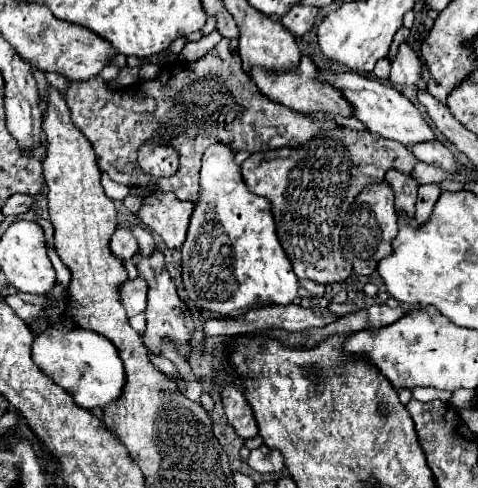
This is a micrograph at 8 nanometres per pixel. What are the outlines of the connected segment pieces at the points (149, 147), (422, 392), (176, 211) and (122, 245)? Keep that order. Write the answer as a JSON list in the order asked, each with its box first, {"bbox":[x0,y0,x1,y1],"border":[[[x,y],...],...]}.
[{"bbox":[138,143,178,177],"border":[[[144,143],[138,149],[138,165],[152,177],[170,177],[178,171],[178,153],[172,145]]]},{"bbox":[411,387,452,403],"border":[[[415,387],[411,391],[413,398],[424,403],[435,399],[449,401],[452,396],[452,392],[450,391],[439,390],[432,387]]]},{"bbox":[136,193,194,249],"border":[[[152,193],[142,199],[136,217],[158,233],[168,249],[180,249],[182,239],[186,239],[186,223],[190,223],[192,209],[194,203],[180,201],[174,193]]]},{"bbox":[110,229,138,259],"border":[[[116,229],[110,241],[110,249],[118,259],[132,259],[138,253],[138,241],[130,229]]]}]

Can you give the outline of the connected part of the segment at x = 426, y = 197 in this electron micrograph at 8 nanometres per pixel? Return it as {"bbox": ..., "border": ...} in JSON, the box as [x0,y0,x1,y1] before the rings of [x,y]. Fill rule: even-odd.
{"bbox":[416,183,440,225],"border":[[[430,183],[430,185],[420,185],[418,189],[418,199],[416,199],[416,221],[420,225],[424,225],[428,219],[430,219],[430,213],[432,213],[432,207],[434,203],[438,201],[440,197],[440,187]]]}

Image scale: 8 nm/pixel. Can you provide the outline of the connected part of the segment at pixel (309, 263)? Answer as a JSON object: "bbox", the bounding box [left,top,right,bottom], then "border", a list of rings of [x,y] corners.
{"bbox":[242,127,416,285],"border":[[[334,127],[334,129],[320,131],[312,141],[298,145],[298,147],[284,147],[284,149],[274,149],[274,151],[252,153],[242,163],[242,177],[246,181],[246,187],[252,193],[258,193],[258,195],[264,195],[270,199],[278,239],[282,243],[282,249],[286,251],[288,259],[292,261],[296,277],[310,279],[320,285],[328,285],[328,283],[346,281],[352,273],[350,263],[342,257],[340,231],[344,225],[344,217],[346,217],[350,205],[354,203],[354,199],[360,195],[360,191],[366,185],[380,183],[388,169],[396,169],[396,171],[402,171],[404,175],[412,175],[414,165],[416,165],[414,155],[410,155],[408,147],[404,147],[402,143],[382,139],[380,135],[374,135],[370,131]]]}

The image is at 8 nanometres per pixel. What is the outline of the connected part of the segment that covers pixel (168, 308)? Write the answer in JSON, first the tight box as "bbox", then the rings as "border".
{"bbox":[136,251,194,359],"border":[[[156,251],[150,257],[136,257],[138,275],[148,281],[148,307],[146,307],[146,331],[142,335],[142,343],[152,355],[162,355],[162,343],[170,341],[176,351],[188,359],[190,357],[190,339],[194,333],[194,319],[188,305],[178,297],[176,285],[164,269],[164,255]]]}

